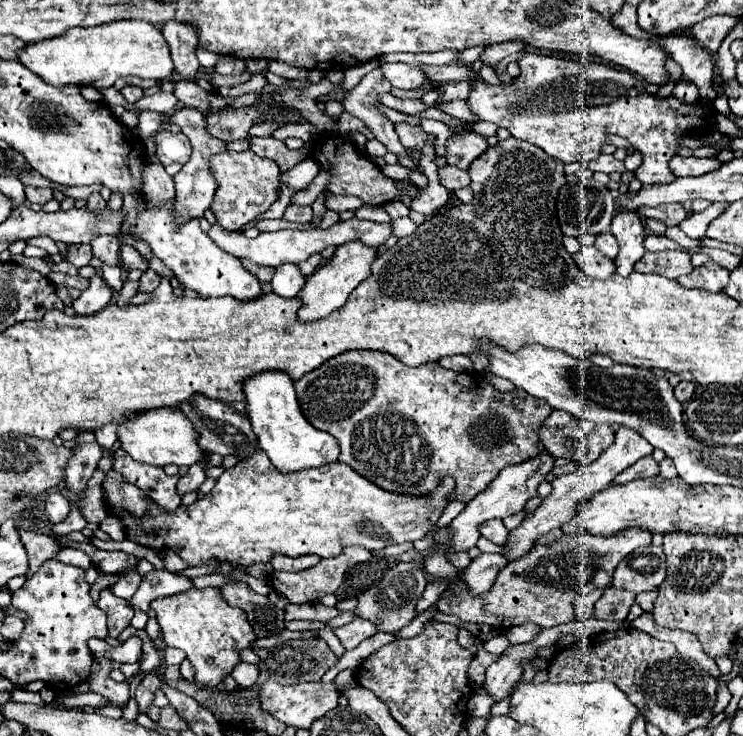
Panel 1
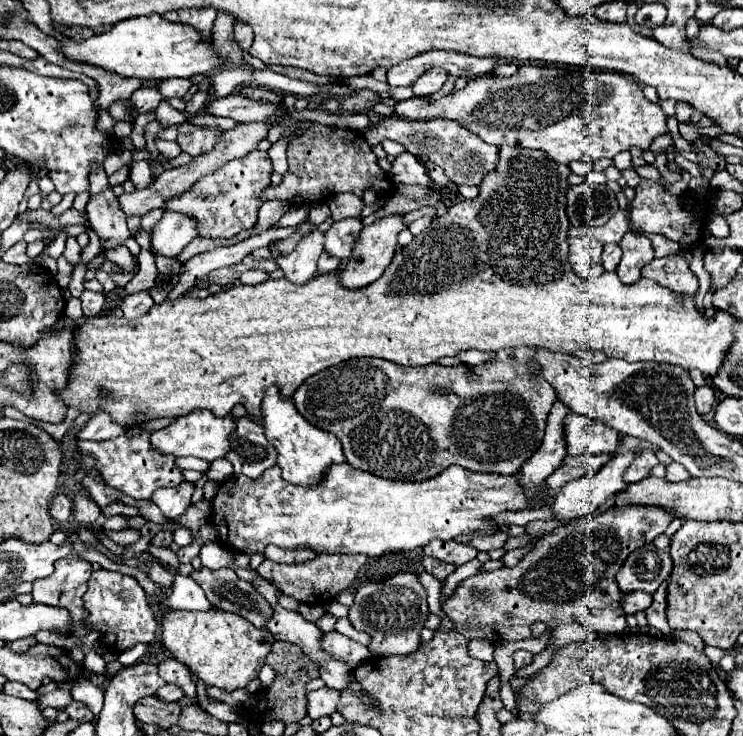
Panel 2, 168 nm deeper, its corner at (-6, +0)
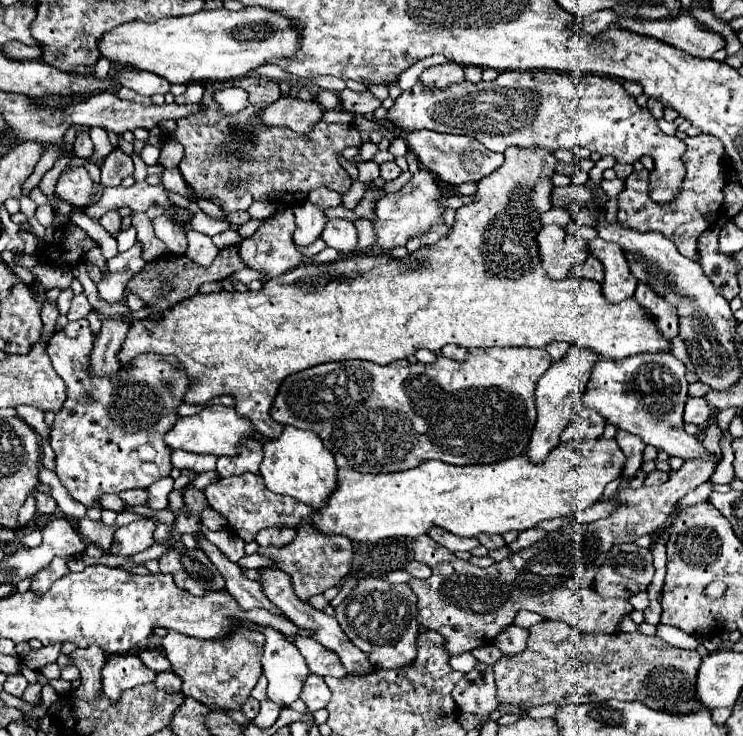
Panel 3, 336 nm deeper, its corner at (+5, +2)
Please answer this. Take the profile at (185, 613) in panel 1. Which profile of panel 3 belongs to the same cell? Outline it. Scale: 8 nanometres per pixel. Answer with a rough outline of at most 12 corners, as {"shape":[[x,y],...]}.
{"shape":[[265,636],[163,638],[183,694],[241,710],[263,672]]}

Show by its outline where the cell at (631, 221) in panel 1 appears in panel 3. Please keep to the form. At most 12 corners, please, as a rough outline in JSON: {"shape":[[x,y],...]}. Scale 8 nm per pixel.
{"shape":[[601,238],[587,250],[605,270],[601,292],[617,304],[633,298],[633,278],[625,254]]}

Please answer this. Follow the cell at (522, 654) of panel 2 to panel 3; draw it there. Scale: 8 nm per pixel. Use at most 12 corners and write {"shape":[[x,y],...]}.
{"shape":[[515,624],[501,630],[493,644],[503,654],[525,650],[527,630]]}

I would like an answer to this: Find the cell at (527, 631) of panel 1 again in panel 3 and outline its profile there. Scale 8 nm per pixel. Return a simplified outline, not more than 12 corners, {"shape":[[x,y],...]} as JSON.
{"shape":[[519,612],[517,626],[531,628],[543,618],[533,612]]}

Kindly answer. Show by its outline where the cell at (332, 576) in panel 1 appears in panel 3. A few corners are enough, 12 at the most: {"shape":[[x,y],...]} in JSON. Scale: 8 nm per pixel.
{"shape":[[301,522],[285,546],[259,548],[309,600],[351,570],[353,546]]}

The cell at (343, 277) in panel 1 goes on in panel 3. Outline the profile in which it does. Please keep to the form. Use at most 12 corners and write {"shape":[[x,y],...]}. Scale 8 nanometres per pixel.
{"shape":[[419,168],[377,202],[381,250],[443,224],[435,174]]}

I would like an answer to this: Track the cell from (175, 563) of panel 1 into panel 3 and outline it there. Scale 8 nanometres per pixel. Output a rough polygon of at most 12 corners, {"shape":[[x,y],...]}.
{"shape":[[261,554],[243,556],[239,566],[265,568],[271,564],[267,556]]}

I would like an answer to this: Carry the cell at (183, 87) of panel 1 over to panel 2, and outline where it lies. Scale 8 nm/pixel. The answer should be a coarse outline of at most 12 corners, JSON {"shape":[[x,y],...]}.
{"shape":[[168,78],[158,84],[164,98],[188,96],[188,78]]}

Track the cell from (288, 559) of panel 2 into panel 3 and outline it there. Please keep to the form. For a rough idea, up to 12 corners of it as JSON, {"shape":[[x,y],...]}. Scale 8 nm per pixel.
{"shape":[[289,526],[263,528],[259,546],[285,546],[295,538]]}

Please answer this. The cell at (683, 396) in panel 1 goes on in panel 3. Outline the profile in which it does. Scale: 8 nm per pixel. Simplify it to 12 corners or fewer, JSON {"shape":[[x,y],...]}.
{"shape":[[689,398],[685,422],[703,426],[711,418],[705,398]]}

